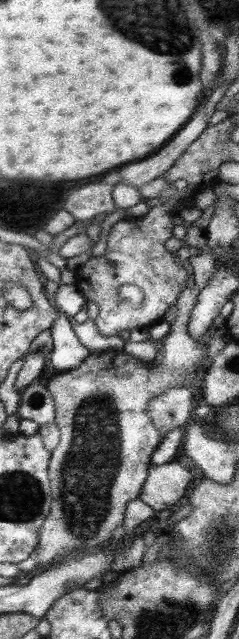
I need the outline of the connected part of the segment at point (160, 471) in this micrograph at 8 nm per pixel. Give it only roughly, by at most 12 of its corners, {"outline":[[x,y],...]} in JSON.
{"outline":[[151,464],[140,498],[155,511],[186,493],[193,472]]}

